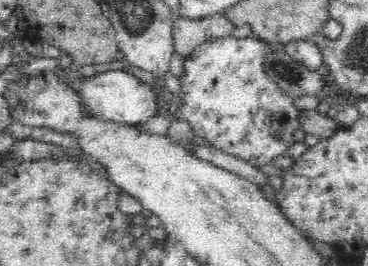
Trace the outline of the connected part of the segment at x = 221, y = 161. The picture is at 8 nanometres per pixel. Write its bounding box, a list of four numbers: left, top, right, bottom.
[193,145,267,185]

